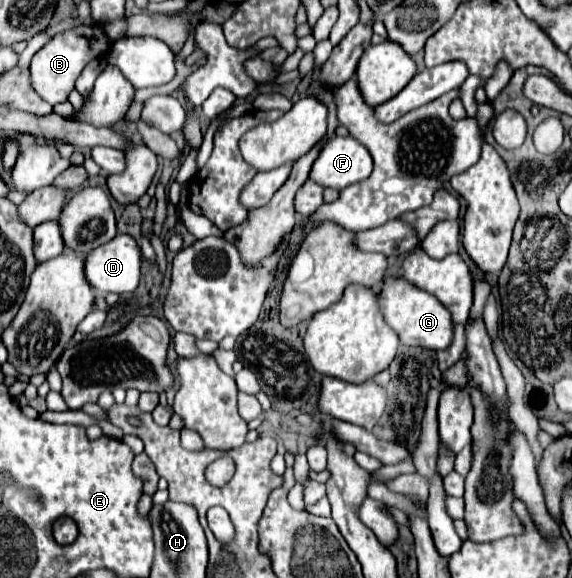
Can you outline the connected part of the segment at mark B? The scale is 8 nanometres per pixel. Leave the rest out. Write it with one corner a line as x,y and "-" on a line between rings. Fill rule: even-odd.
94,22
94,26
78,26
78,28
66,30
62,34
56,34
44,48
40,48
34,54
34,58
30,62
32,90
38,92
38,96
52,106
58,102
66,102
68,94
74,90
74,82
80,76
80,72
84,70
84,66
90,60
104,56
110,46
112,46
112,40
106,34
104,24
98,24
98,22

